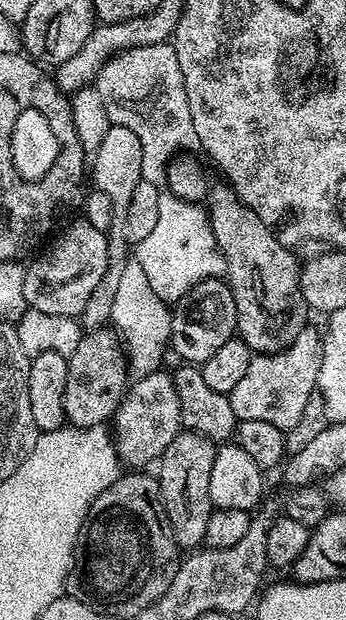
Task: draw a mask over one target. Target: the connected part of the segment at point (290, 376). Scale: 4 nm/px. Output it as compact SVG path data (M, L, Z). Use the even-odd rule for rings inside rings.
M307 324L294 343L279 354L254 354L248 372L244 372L240 384L236 384L228 396L238 421L265 420L268 424L276 424L283 432L296 428L304 414L304 406L318 385L322 339L319 327L317 330L314 324Z

